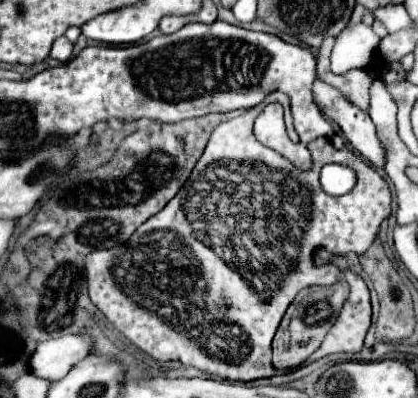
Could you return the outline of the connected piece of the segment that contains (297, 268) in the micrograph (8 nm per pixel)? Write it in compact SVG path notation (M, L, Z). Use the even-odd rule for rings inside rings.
M282 91L270 93L263 102L248 109L246 113L216 127L202 157L198 159L182 189L168 201L168 205L160 213L142 223L124 245L110 249L94 249L86 255L84 265L92 303L130 343L134 343L138 349L158 361L180 361L184 365L192 365L200 371L228 381L254 381L262 377L280 375L282 371L276 371L272 365L270 343L284 311L300 289L310 285L334 283L320 281L320 269L312 265L314 251L326 247L336 255L350 251L364 253L374 241L382 221L388 219L392 213L392 193L388 181L380 173L376 173L374 167L358 159L350 149L338 151L326 137L310 141L308 149L312 153L314 169L304 173L298 171L284 157L276 155L276 151L270 151L268 147L258 143L253 133L254 121L264 107L273 102L284 107L286 129L290 137L298 141L298 133L292 127L290 97ZM326 163L348 163L352 167L360 165L360 183L356 183L356 187L342 197L326 195L320 189L318 181L320 169ZM298 227L304 231L300 235L300 241ZM196 259L202 275L202 315L196 297L198 291L194 291L198 287ZM202 343L206 343L210 351L206 351ZM246 343L250 343L250 351L246 351Z

